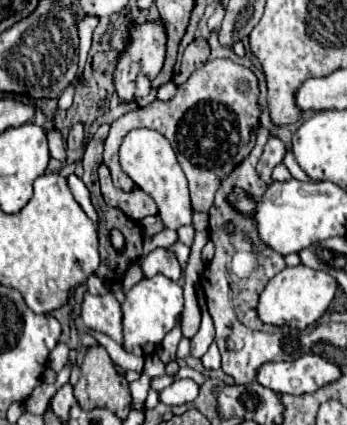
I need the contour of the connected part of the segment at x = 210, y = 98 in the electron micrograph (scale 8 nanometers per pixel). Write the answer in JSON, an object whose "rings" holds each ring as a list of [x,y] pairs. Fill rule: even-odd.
{"rings":[[[212,59],[198,67],[185,83],[178,85],[178,93],[170,101],[164,103],[156,99],[150,105],[116,119],[110,127],[110,135],[104,147],[104,163],[112,171],[114,185],[124,191],[136,187],[130,177],[124,177],[124,171],[118,163],[118,149],[126,133],[136,127],[154,129],[170,141],[178,155],[178,163],[182,165],[190,185],[192,211],[208,213],[220,181],[248,157],[254,145],[254,131],[260,123],[258,87],[254,85],[258,85],[258,81],[250,69],[230,59]],[[242,81],[248,83],[248,91],[240,89]]]}

